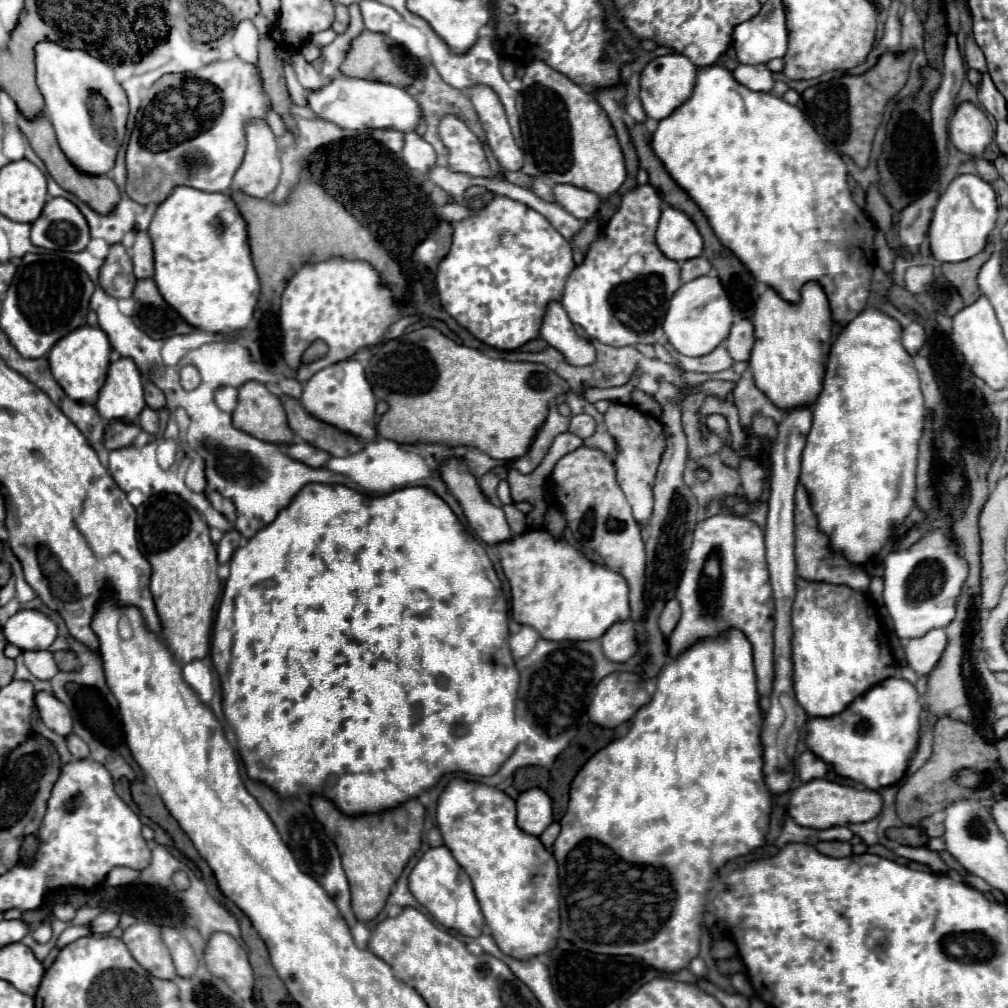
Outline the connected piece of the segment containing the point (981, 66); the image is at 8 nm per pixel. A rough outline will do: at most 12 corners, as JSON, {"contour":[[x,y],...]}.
{"contour":[[973,36],[966,39],[964,56],[969,68],[988,72],[982,50]]}

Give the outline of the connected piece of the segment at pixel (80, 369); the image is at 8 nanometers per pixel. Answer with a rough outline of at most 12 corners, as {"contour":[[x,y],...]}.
{"contour":[[78,327],[50,351],[64,393],[96,403],[112,347],[100,327]]}

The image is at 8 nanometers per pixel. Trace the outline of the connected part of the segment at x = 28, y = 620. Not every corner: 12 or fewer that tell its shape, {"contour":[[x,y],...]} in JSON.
{"contour":[[40,611],[14,613],[4,635],[22,651],[48,649],[56,623]]}

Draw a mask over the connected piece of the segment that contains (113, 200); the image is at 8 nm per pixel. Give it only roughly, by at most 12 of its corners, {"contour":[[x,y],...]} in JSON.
{"contour":[[44,115],[18,125],[50,177],[90,209],[108,215],[120,201],[110,177],[76,171]]}

